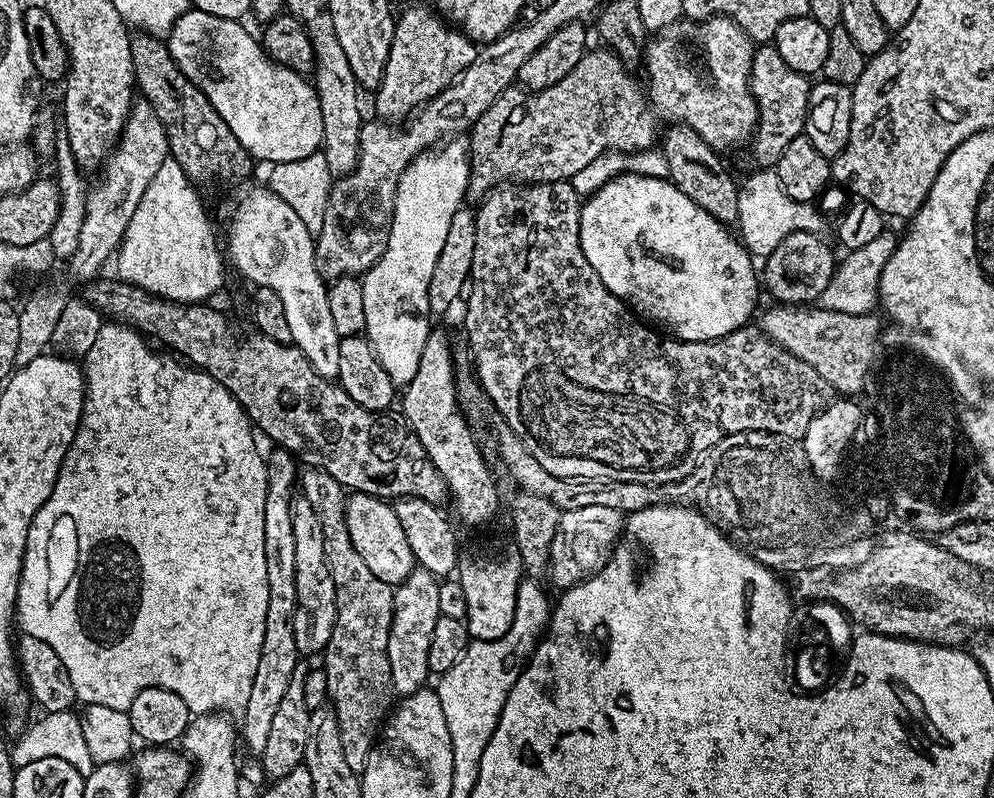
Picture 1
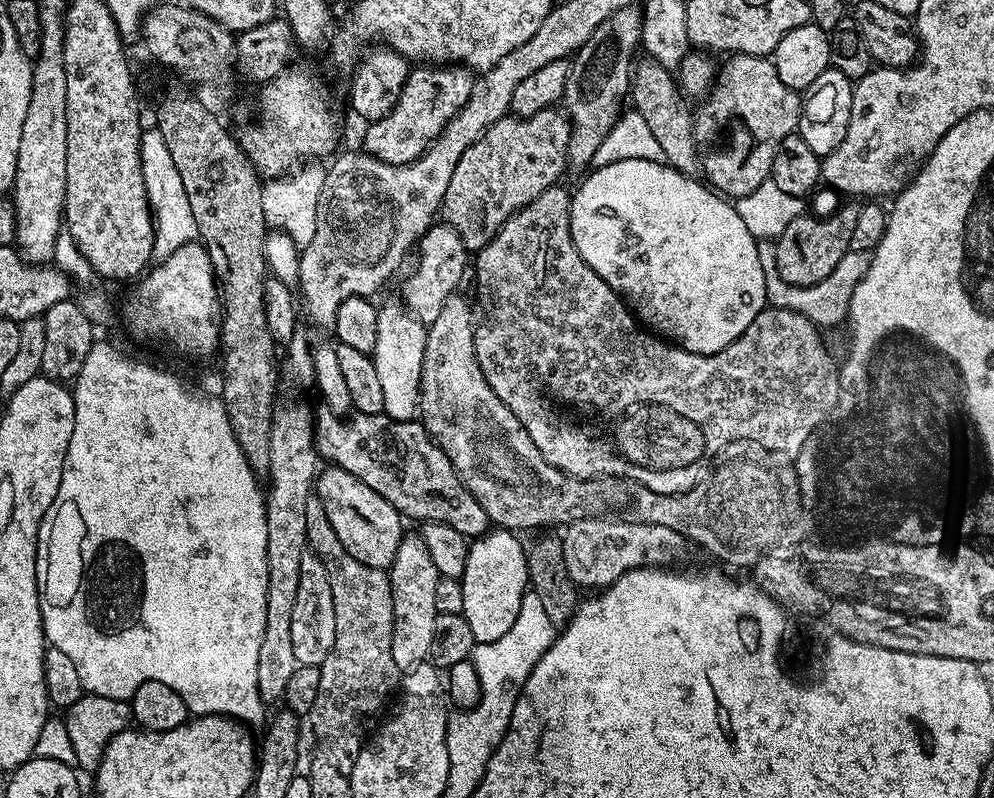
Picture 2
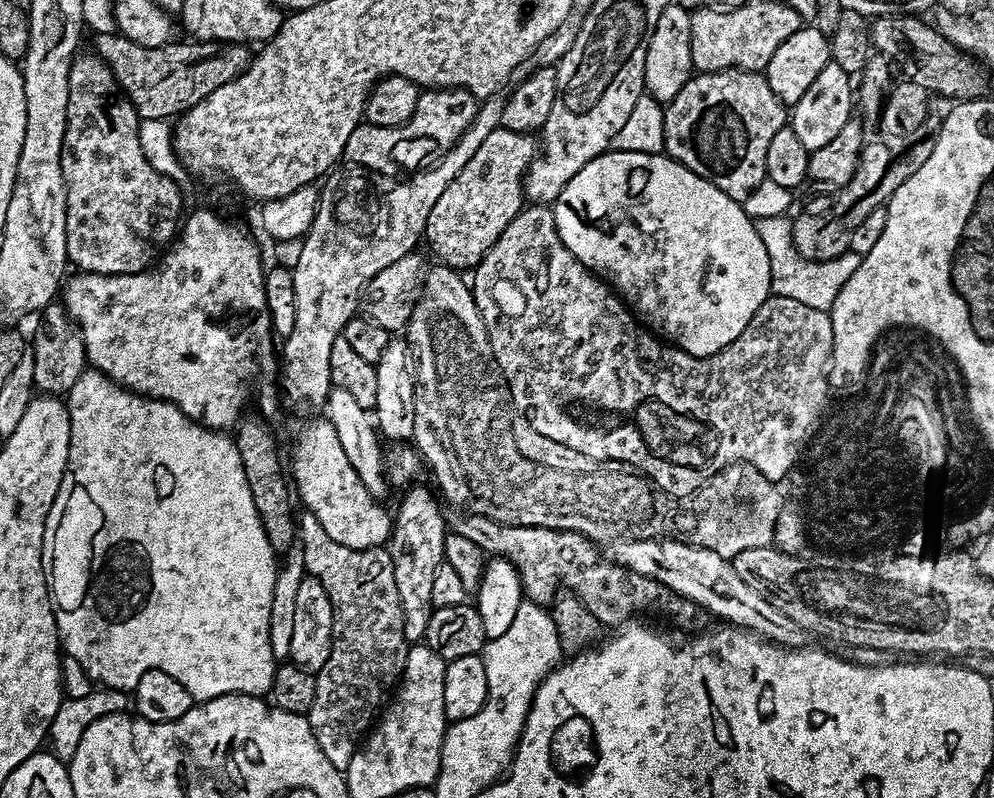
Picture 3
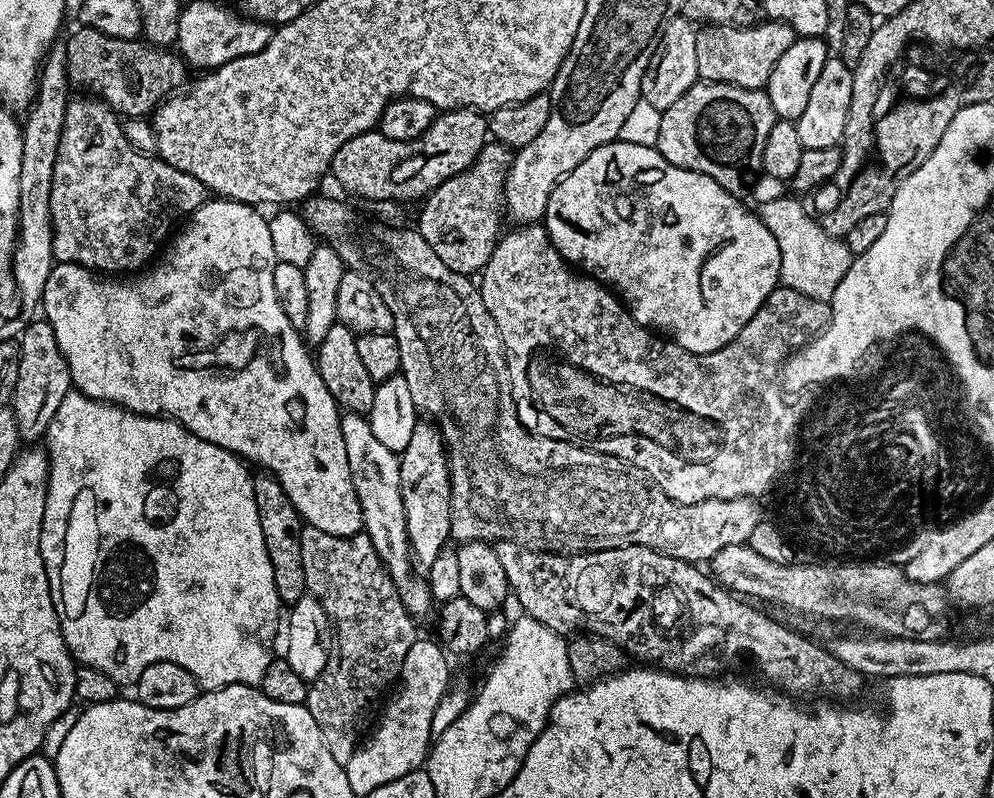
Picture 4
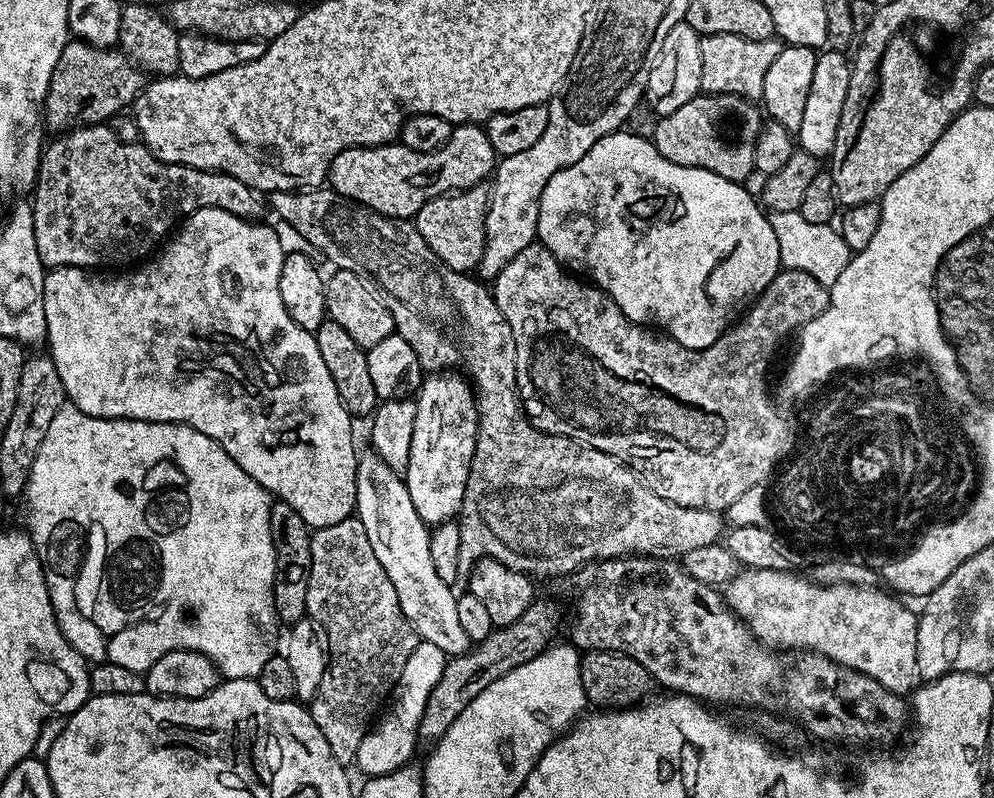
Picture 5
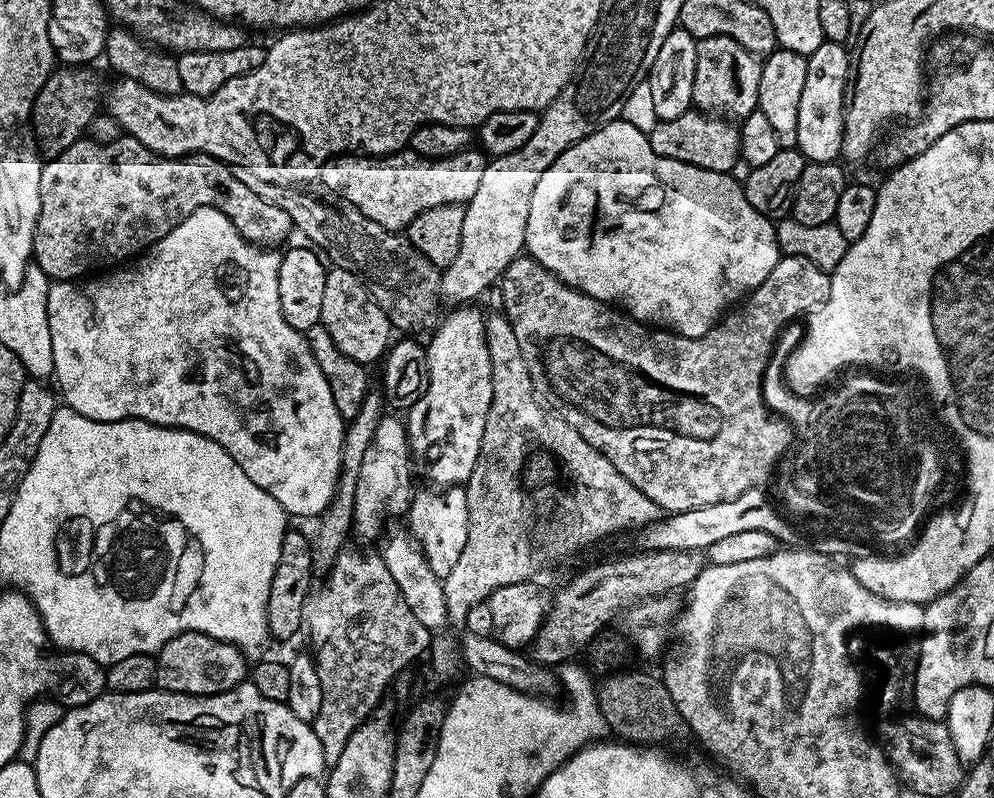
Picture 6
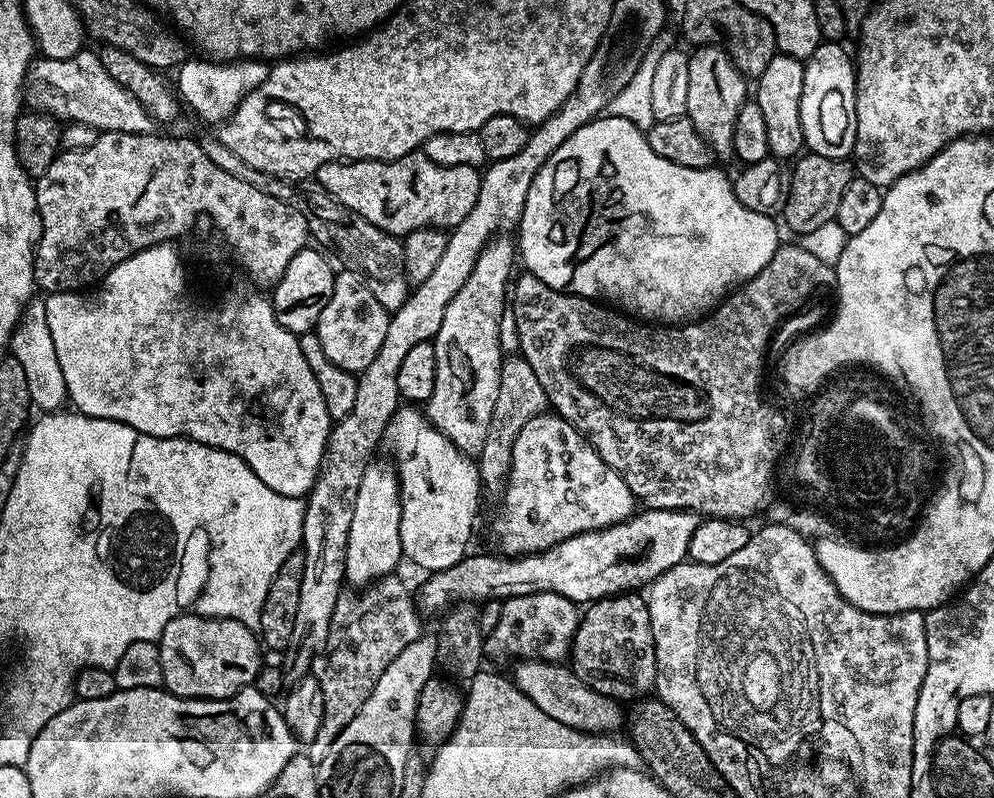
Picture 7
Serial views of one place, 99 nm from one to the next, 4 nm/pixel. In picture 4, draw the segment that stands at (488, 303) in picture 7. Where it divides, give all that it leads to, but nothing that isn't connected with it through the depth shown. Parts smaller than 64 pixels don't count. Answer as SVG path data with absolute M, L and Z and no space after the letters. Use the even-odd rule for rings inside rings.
M432 422L417 423L406 450L399 453L402 502L406 506L406 534L415 567L427 570L449 543L452 478L448 475L448 450L440 429ZM428 423L428 424L424 424Z

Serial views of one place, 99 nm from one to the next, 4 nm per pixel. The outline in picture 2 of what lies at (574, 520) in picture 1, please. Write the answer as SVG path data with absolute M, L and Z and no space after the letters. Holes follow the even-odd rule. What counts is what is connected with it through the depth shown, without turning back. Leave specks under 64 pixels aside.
M595 516L594 518L586 518L585 520L575 520L572 524L567 525L563 529L562 539L564 542L564 557L566 558L566 570L570 570L570 578L581 589L596 588L592 590L603 590L609 584L613 584L618 578L622 578L624 572L629 572L635 568L654 568L657 566L672 566L675 565L675 560L679 558L684 552L686 541L682 534L678 534L674 530L670 530L670 526L650 526L649 524L631 524L629 520L614 520L602 516Z

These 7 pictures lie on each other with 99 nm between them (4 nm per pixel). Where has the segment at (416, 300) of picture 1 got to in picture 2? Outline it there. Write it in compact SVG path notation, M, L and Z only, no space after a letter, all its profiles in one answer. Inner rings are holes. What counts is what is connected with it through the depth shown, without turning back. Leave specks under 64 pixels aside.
M403 303L388 304L378 311L378 342L370 353L382 385L383 415L391 420L416 420L420 411L420 379L428 329Z

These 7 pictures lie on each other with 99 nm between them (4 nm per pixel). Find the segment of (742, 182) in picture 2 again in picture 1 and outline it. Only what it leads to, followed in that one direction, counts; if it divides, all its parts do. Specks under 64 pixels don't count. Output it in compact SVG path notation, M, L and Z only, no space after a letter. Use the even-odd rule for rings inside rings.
M764 42L752 53L752 69L748 79L756 106L760 109L758 127L751 141L750 149L756 155L761 169L771 169L782 158L782 150L794 142L794 138L804 135L804 123L808 117L808 103L812 93L809 77L798 70L790 70L778 54L775 43Z

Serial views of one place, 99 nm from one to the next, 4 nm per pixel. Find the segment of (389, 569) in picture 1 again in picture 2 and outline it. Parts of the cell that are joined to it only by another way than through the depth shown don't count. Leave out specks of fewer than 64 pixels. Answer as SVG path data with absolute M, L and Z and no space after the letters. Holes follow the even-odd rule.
M328 466L317 475L314 492L326 506L326 516L330 518L330 526L334 526L334 534L338 534L338 542L350 555L366 566L391 569L400 539L406 535L405 529L396 528L402 523L396 508L382 494L374 494L366 482L335 466Z

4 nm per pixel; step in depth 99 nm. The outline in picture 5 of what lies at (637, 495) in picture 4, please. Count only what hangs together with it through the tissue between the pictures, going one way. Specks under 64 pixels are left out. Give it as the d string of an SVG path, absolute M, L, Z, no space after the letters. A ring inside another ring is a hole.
M316 186L311 190L270 192L267 193L266 204L271 211L273 208L277 212L275 215L279 219L288 222L290 226L298 230L299 234L302 234L302 237L306 238L309 249L315 250L317 248L330 263L336 264L332 266L339 270L350 270L354 274L363 276L365 281L368 282L375 280L377 284L375 284L375 287L389 301L396 300L396 304L394 303L392 308L392 317L396 323L395 335L406 338L406 342L410 342L410 346L414 346L414 354L425 373L440 374L445 370L463 370L466 373L467 379L476 393L476 449L472 455L470 474L466 478L466 490L458 513L460 526L458 570L461 574L471 572L472 568L482 558L494 558L498 562L502 562L502 566L506 566L515 572L522 572L524 575L533 578L539 578L539 576L564 576L567 572L569 574L575 573L583 568L585 564L597 560L618 560L626 556L683 558L690 550L698 550L698 546L710 546L721 539L726 524L720 512L711 512L708 508L684 508L666 498L658 498L658 494L654 494L654 490L650 490L643 479L637 476L627 464L615 460L610 454L606 454L597 448L591 448L589 444L582 444L579 440L571 440L568 436L552 436L532 425L527 416L524 415L520 402L520 392L516 389L516 347L514 346L514 334L510 330L510 322L506 322L502 310L498 310L496 299L492 297L491 291L479 279L476 279L477 281L471 280L473 278L471 275L450 270L450 266L443 264L438 258L438 254L434 254L434 250L430 250L430 246L426 246L422 234L418 234L418 230L411 223L397 222L391 216L379 216L376 212L370 211L369 208L363 208L361 204L356 204L352 200L338 195L328 186Z

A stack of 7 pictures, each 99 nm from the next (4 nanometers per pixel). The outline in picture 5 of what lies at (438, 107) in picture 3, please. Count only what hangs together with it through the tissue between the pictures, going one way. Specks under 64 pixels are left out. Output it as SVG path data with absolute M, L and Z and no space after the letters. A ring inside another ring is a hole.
M457 124L453 127L448 141L433 152L415 152L399 142L342 150L328 167L326 180L332 191L338 195L361 204L363 208L369 208L379 216L391 216L397 222L404 222L415 217L416 212L422 210L422 206L426 206L426 202L430 202L436 196L462 192L476 184L485 183L495 173L497 163L498 157L494 146L490 146L490 138L480 124Z

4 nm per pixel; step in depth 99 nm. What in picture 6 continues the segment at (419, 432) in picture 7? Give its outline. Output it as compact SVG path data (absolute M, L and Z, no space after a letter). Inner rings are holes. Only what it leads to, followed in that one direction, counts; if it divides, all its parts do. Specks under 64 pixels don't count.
M428 486L425 492L417 491L413 495L412 506L406 513L407 520L407 531L420 545L420 551L423 552L430 570L434 570L434 574L441 578L450 574L450 570L454 570L455 564L458 563L468 537L468 506L464 488L448 486L437 490Z

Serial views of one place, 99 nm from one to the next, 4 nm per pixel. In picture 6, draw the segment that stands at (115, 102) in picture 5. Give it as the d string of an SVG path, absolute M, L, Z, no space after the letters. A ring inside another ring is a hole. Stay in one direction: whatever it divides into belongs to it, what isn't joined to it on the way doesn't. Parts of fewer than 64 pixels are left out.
M60 66L46 78L42 90L34 98L32 107L32 133L36 136L36 146L40 150L41 157L45 161L58 158L70 146L74 146L87 133L92 119L102 108L102 88L100 92L100 80L92 73L88 66Z

